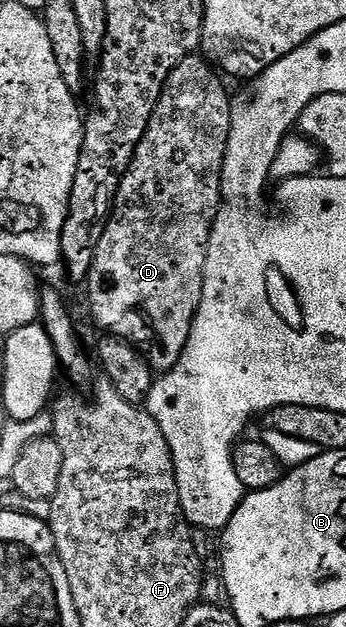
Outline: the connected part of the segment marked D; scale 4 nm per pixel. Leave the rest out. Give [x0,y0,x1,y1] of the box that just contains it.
[84,55,232,374]

